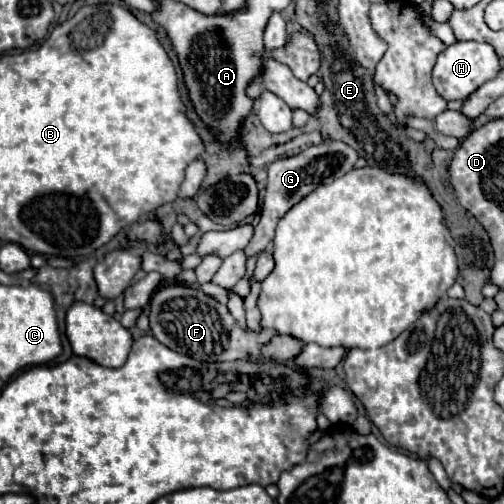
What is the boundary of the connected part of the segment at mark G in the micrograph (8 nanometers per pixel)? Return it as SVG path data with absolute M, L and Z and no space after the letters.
M326 141L320 145L312 145L308 149L304 149L302 153L294 155L294 157L286 157L286 159L276 159L270 167L268 167L268 185L266 185L266 197L264 197L264 205L262 205L262 217L260 223L256 225L256 233L252 237L252 241L248 243L248 247L244 249L246 255L254 255L264 251L276 231L276 225L280 221L280 217L284 217L284 213L288 213L288 209L292 209L298 201L302 201L308 193L312 193L318 185L322 183L332 183L334 179L346 175L348 171L354 169L358 161L358 153L356 149L352 149L350 145L344 145L342 141Z

